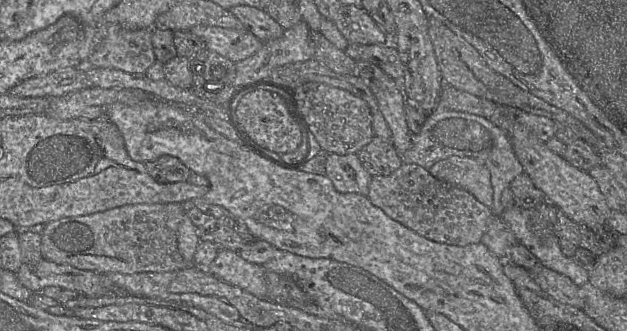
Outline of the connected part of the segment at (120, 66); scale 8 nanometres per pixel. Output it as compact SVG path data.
M119 25L109 26L107 36L89 55L87 67L145 73L156 62L152 29L129 30Z

